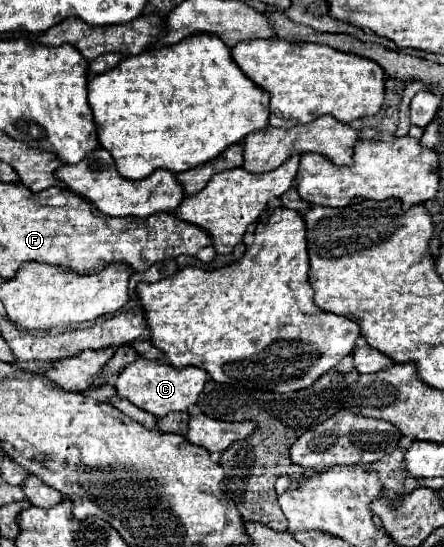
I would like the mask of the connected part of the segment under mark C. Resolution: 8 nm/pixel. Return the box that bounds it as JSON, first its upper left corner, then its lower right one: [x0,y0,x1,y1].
[115,357,209,417]

